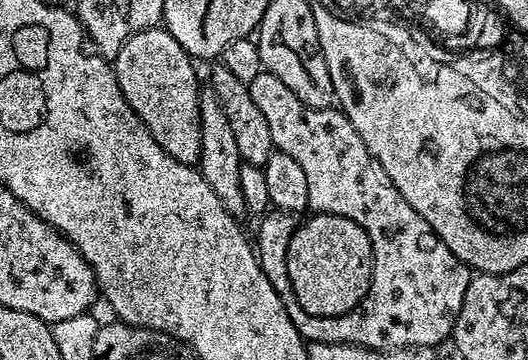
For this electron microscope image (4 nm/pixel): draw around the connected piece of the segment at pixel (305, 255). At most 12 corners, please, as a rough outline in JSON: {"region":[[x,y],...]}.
{"region":[[309,212],[284,244],[297,305],[319,321],[371,299],[371,232]]}

